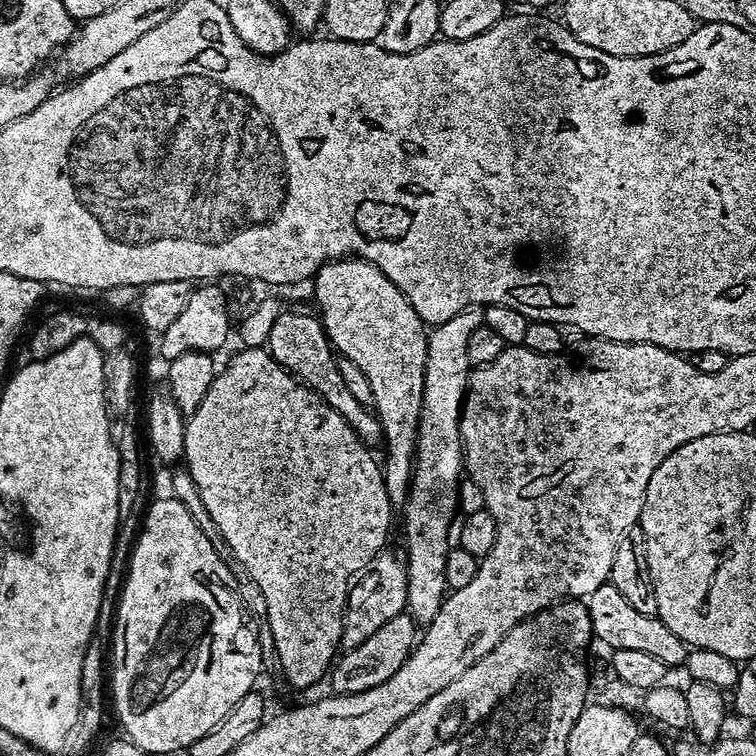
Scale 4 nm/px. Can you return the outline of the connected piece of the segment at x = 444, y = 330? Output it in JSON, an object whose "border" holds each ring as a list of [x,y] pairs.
{"border":[[[473,305],[454,318],[435,325],[429,333],[412,481],[408,497],[402,505],[406,540],[404,558],[409,566],[445,566],[450,551],[448,536],[451,518],[456,514],[458,506],[456,485],[464,470],[460,415],[463,412],[468,378],[472,370],[467,357],[467,343],[470,334],[482,323],[484,308],[481,305]]]}

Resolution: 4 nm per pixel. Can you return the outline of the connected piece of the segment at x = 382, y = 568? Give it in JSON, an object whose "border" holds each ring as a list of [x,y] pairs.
{"border":[[[388,551],[377,552],[367,568],[355,577],[354,583],[349,587],[346,597],[346,619],[340,626],[341,649],[362,646],[362,642],[366,642],[366,638],[370,638],[370,634],[374,634],[374,630],[382,626],[382,622],[401,615],[407,609],[406,564],[399,555],[396,557]]]}

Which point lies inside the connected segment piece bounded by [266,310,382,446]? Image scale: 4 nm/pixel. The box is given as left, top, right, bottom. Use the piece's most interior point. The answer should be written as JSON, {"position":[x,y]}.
{"position":[299,342]}

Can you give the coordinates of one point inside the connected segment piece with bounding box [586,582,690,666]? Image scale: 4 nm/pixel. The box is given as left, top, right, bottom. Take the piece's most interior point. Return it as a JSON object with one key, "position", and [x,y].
{"position":[614,622]}

